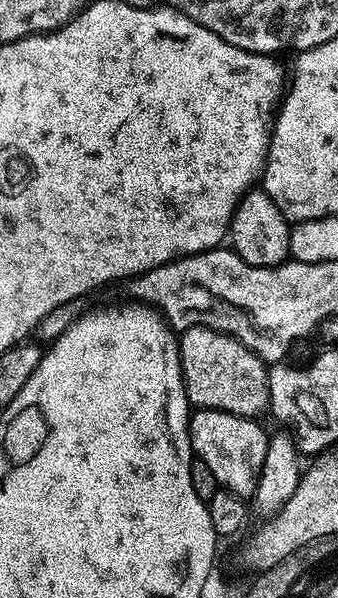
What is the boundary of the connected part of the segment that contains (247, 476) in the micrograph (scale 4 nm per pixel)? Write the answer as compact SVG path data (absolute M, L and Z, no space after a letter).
M199 409L192 414L191 450L194 458L209 465L222 490L250 497L257 489L257 477L261 473L261 465L265 465L265 449L269 438L259 422L258 418L234 415L228 411Z

